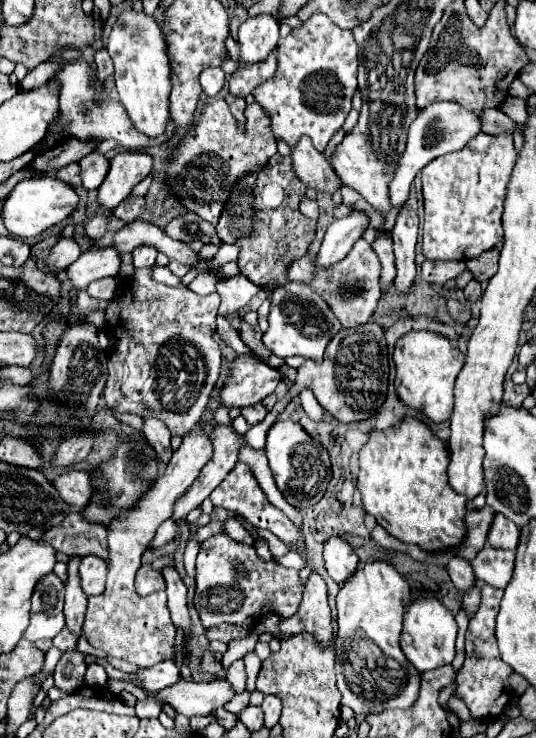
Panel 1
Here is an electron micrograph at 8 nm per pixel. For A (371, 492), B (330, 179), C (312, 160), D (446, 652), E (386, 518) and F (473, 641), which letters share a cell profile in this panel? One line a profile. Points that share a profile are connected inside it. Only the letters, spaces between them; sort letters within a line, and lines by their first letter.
A E
B C
D
F

